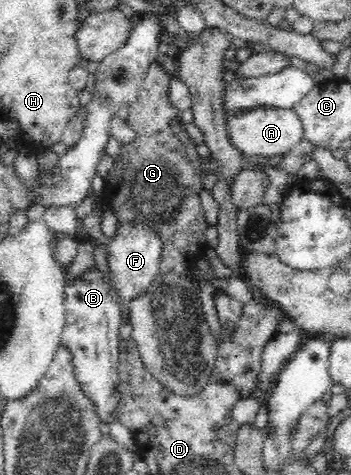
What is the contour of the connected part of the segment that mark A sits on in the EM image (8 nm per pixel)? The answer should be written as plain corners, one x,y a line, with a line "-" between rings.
269,106
239,110
227,116
227,136
244,157
285,155
291,147
303,140
303,124
293,108
283,109

